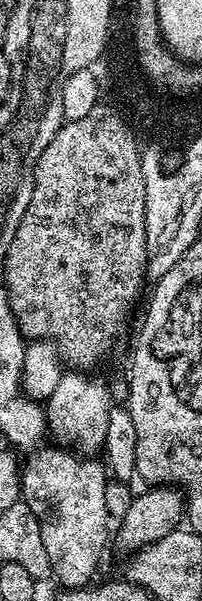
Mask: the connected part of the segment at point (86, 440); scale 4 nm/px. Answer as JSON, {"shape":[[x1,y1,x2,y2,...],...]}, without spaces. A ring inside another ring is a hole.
{"shape":[[69,369,62,374,55,393,44,404,47,431,50,436,57,435,56,442,68,445,81,453,97,453,104,448,107,435,108,413,111,408,109,391,101,379,92,379,92,374]]}

